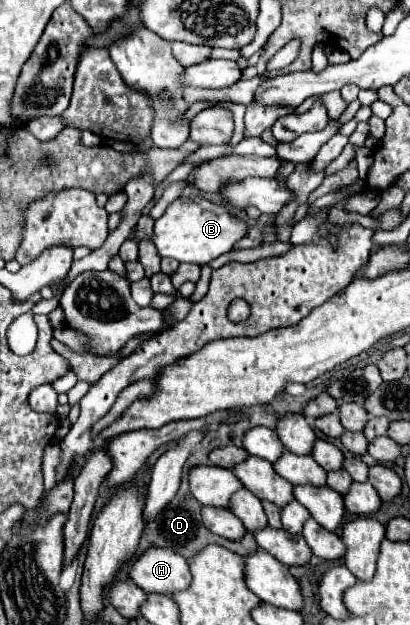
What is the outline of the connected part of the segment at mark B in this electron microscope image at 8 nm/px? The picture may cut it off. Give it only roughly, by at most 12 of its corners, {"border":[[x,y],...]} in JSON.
{"border":[[177,198],[155,222],[161,256],[203,266],[247,234],[229,206]]}

